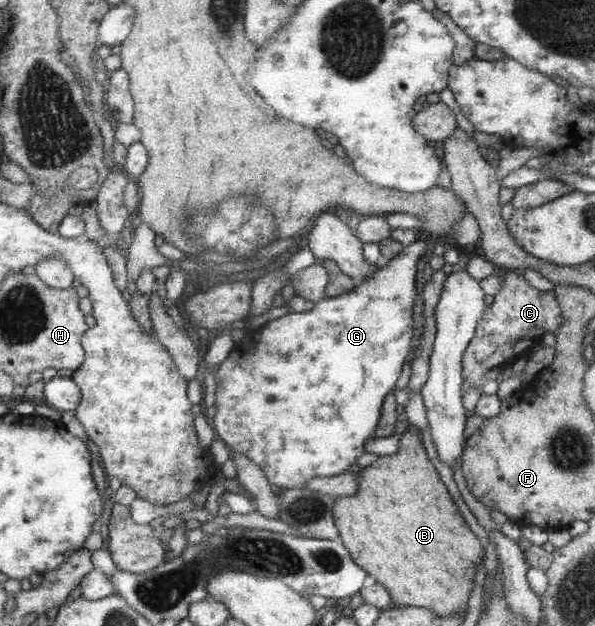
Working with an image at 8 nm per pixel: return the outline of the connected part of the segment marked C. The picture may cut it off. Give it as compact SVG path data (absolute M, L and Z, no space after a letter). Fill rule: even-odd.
M513 269L502 270L503 288L494 296L494 301L487 306L483 318L479 321L476 335L464 352L463 392L472 386L483 386L485 374L503 368L518 357L527 355L530 350L541 345L541 338L549 332L554 333L562 325L562 309L553 289L546 292L537 290L525 280L522 272Z

